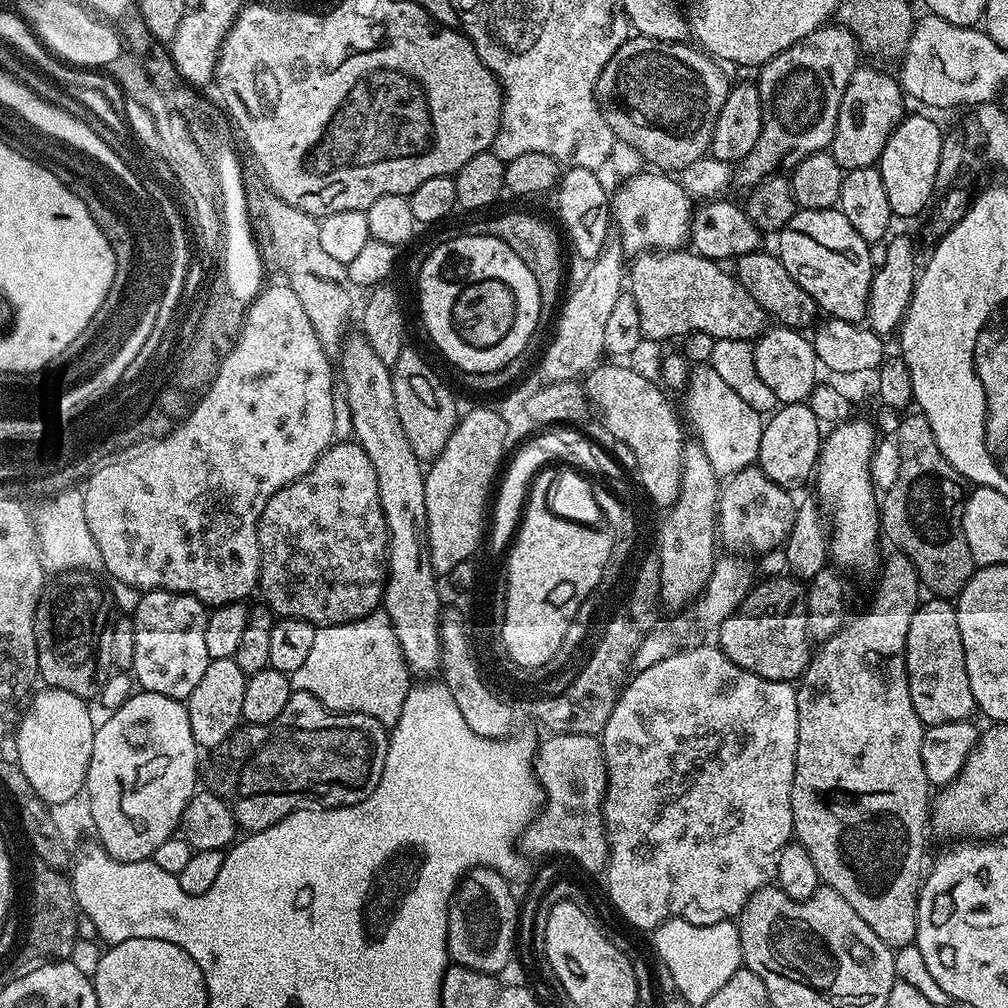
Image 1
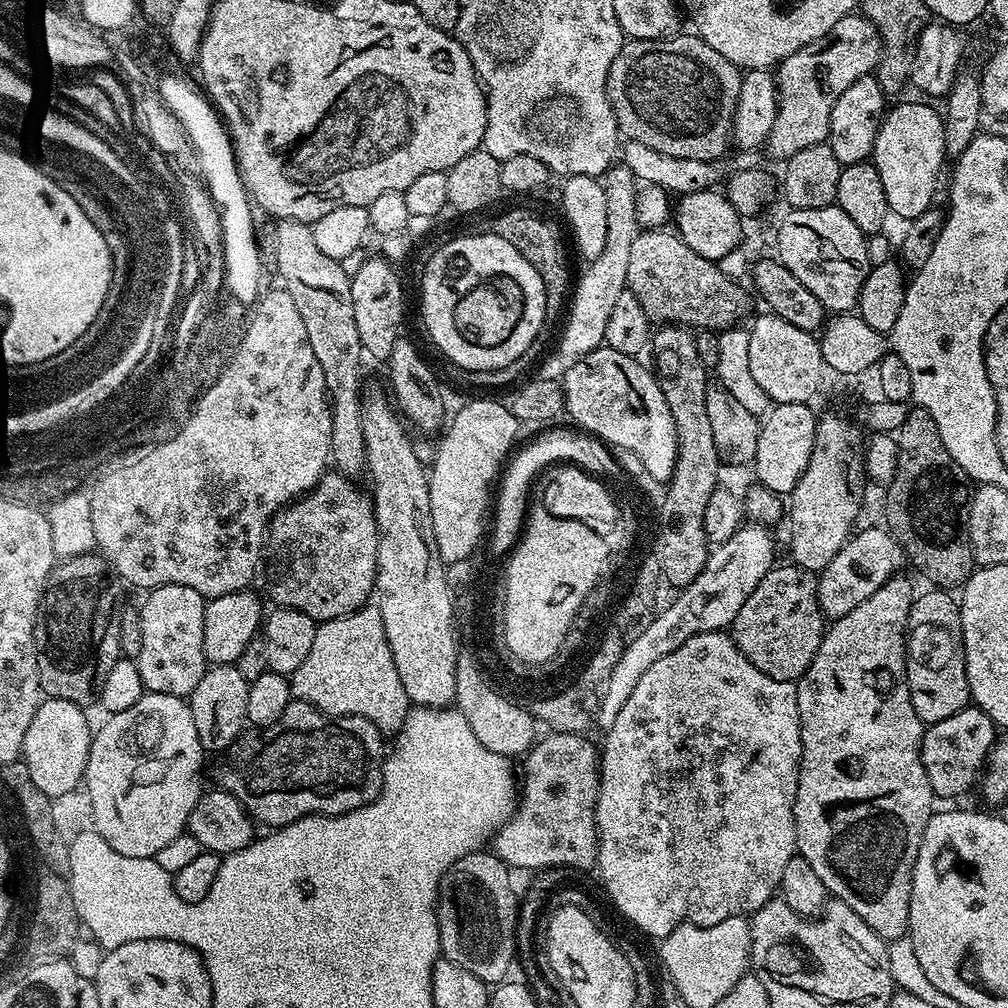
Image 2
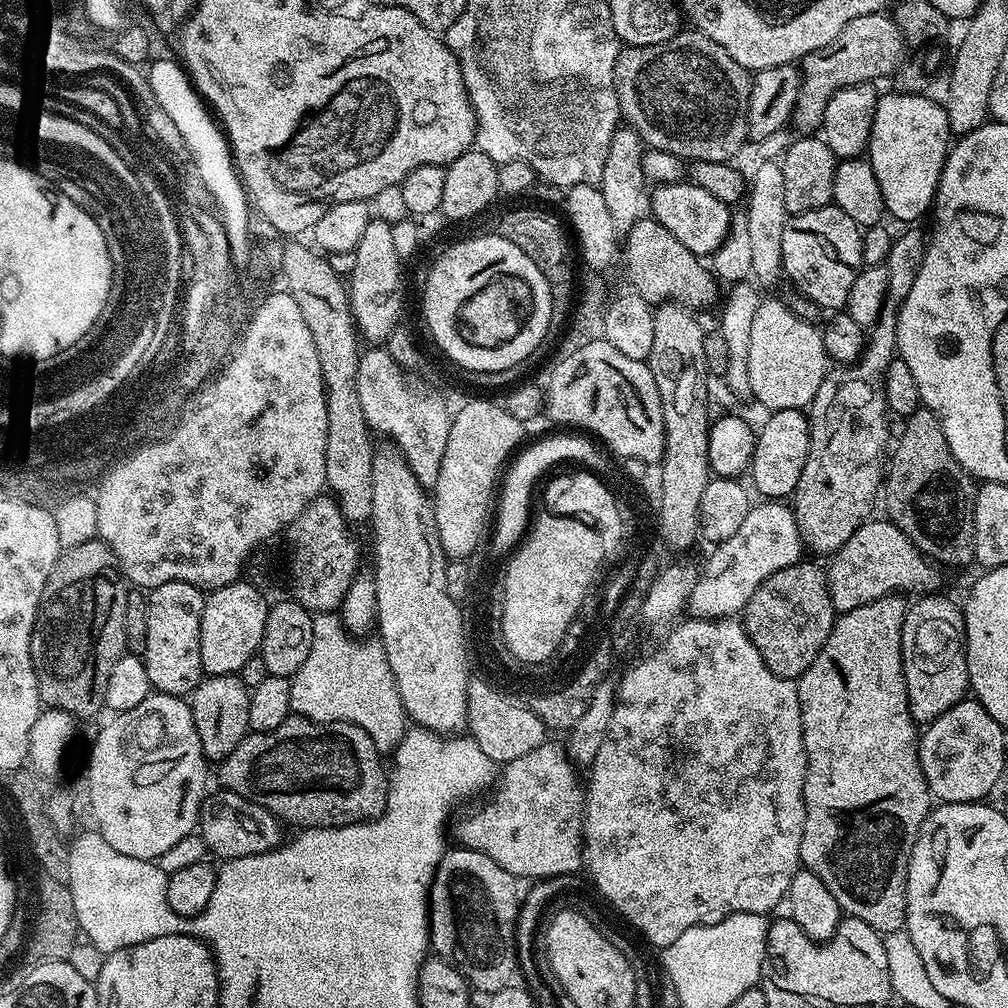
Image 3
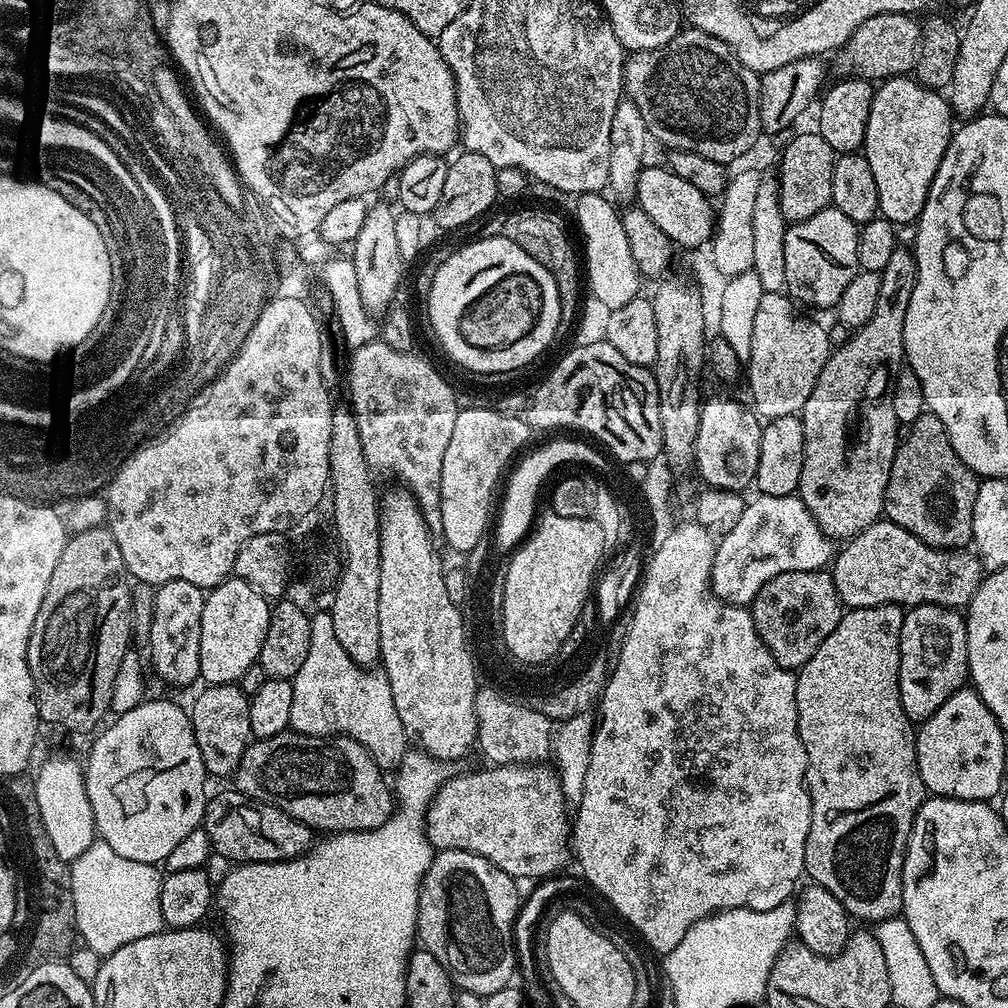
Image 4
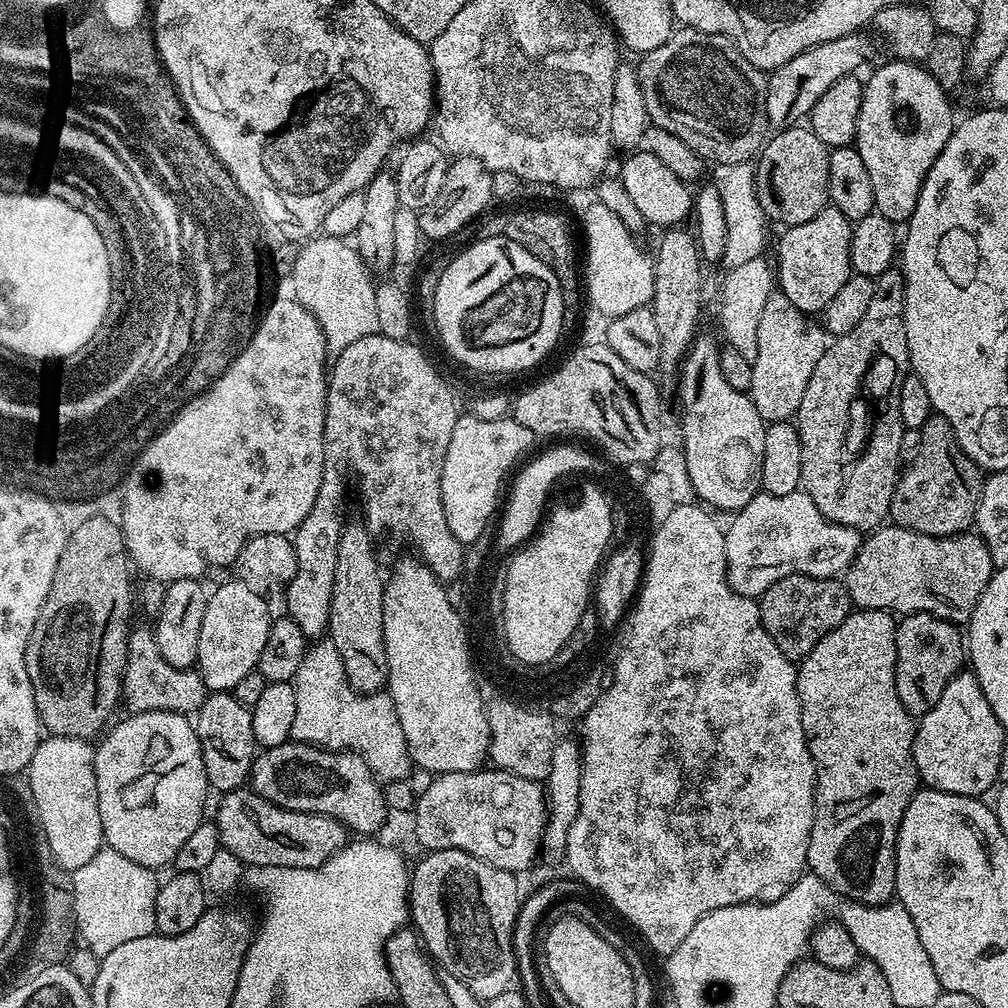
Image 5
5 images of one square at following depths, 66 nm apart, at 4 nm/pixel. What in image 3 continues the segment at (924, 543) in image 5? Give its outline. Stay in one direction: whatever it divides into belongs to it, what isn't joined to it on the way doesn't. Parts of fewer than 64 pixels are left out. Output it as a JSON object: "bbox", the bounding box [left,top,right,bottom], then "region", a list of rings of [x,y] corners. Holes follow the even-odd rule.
{"bbox":[827,518,941,614],"region":[[[869,518],[831,557],[832,565],[827,565],[828,589],[837,613],[843,614],[858,606],[866,606],[883,596],[893,594],[928,593],[937,591],[941,569],[923,556],[887,518]]]}

